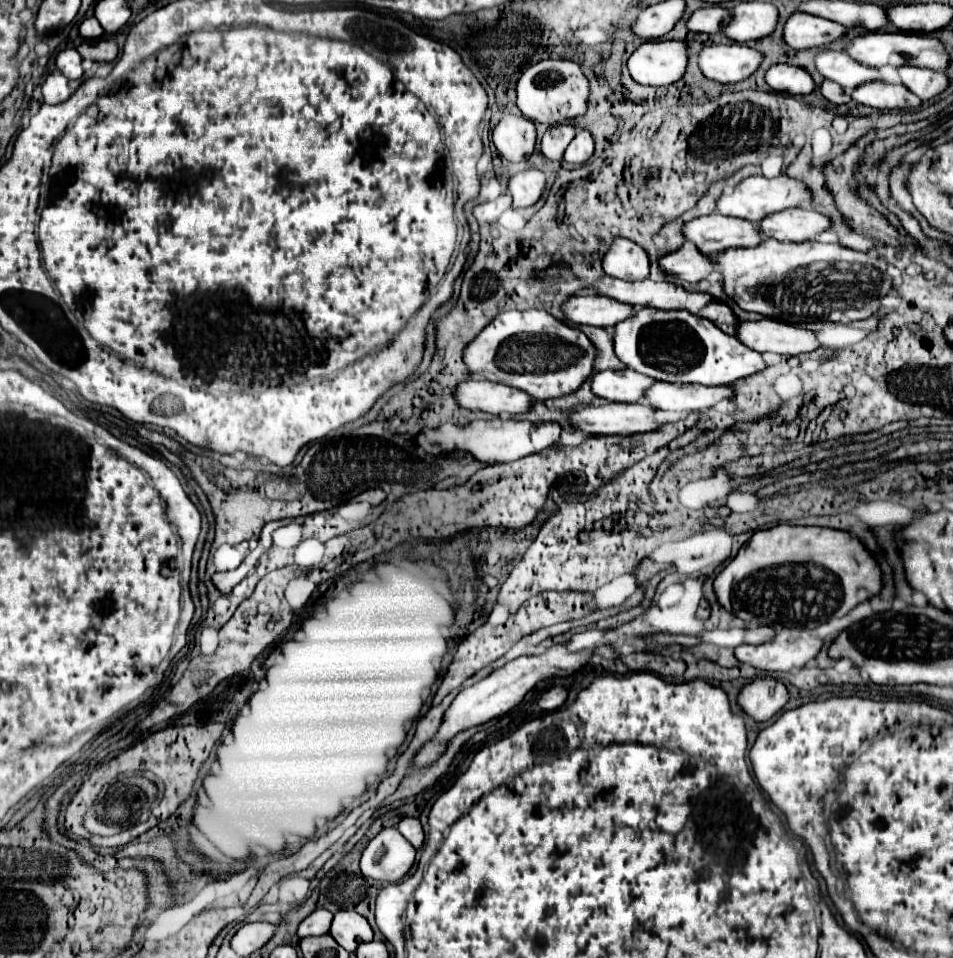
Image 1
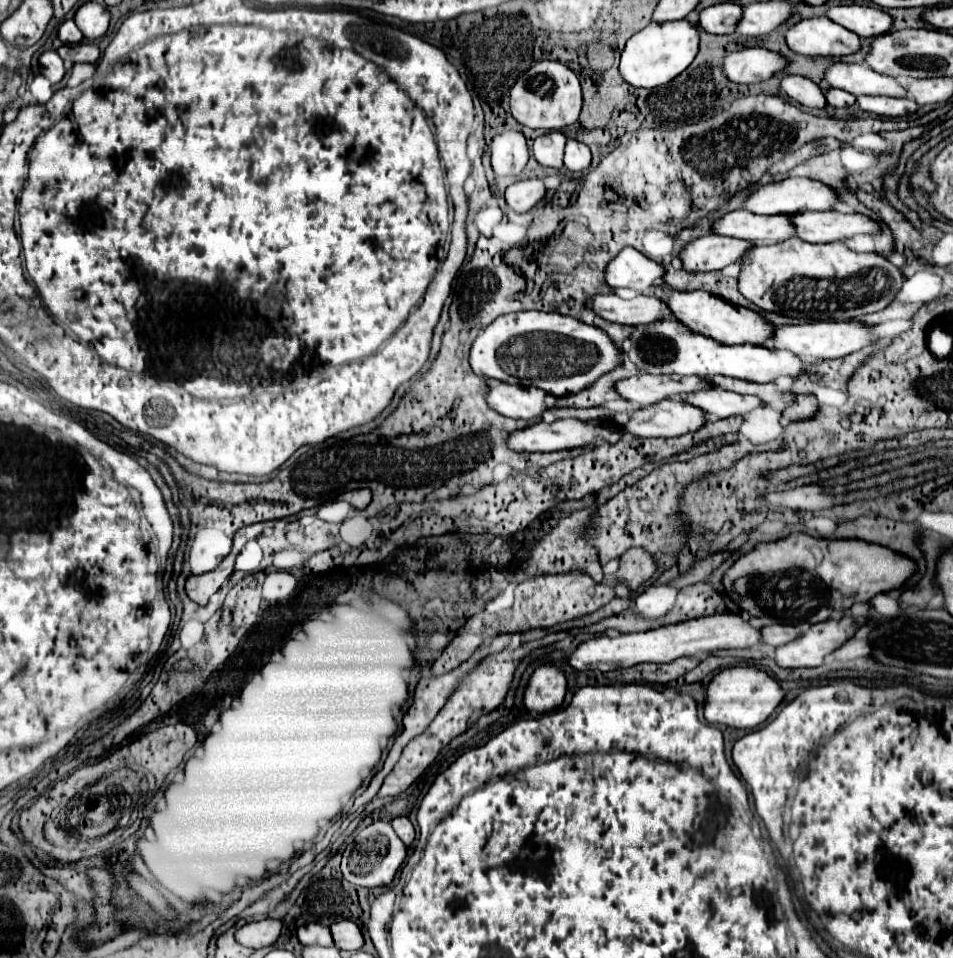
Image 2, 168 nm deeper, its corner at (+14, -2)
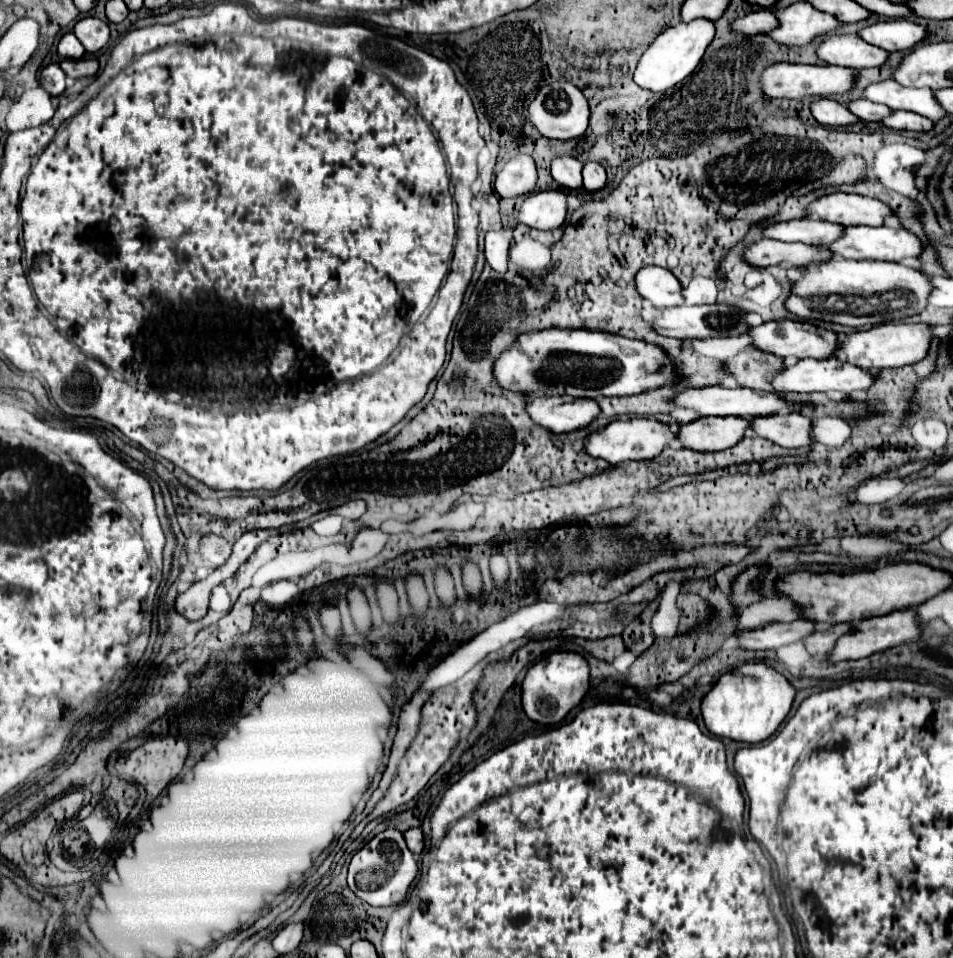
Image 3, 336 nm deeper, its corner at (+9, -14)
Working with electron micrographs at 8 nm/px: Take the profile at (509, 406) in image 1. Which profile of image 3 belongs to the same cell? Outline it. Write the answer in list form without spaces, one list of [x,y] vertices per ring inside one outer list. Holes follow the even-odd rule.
[[[536,396],[528,400],[526,410],[534,422],[542,424],[554,434],[588,428],[600,416],[596,400],[570,398],[570,396],[558,396],[558,398]]]

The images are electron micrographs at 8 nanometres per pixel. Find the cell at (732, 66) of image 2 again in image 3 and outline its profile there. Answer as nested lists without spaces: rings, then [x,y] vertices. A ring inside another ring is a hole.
[[[774,64],[768,66],[760,78],[762,92],[770,98],[826,98],[830,94],[846,94],[856,82],[858,70],[842,66],[806,66],[806,64]]]

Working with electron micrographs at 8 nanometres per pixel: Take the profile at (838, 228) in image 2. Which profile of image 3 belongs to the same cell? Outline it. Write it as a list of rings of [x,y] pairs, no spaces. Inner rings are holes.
[[[852,226],[846,234],[830,244],[830,250],[844,258],[854,260],[888,260],[900,262],[902,258],[918,258],[924,244],[904,228],[872,228]]]

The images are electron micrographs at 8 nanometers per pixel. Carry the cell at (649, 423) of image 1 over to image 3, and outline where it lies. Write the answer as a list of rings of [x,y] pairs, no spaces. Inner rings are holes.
[[[706,416],[692,424],[680,426],[678,438],[686,448],[700,452],[718,452],[726,450],[750,428],[750,420],[738,416]]]

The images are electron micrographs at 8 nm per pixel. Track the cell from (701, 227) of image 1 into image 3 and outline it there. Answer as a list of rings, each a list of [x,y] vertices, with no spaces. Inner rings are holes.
[[[790,220],[790,222],[778,222],[764,230],[766,238],[782,240],[782,242],[804,242],[804,244],[830,244],[830,240],[836,240],[842,236],[842,224],[830,224],[828,220]]]

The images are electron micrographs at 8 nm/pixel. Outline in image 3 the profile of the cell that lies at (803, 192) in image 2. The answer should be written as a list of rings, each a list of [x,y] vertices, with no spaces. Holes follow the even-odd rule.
[[[834,192],[820,200],[816,200],[810,208],[810,218],[824,218],[828,222],[844,224],[844,226],[884,226],[890,216],[894,216],[894,210],[868,196],[858,194],[846,194],[846,192]]]

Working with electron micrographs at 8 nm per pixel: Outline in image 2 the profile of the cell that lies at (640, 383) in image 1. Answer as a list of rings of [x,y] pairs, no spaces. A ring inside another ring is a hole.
[[[665,374],[665,376],[633,376],[633,378],[625,378],[615,382],[615,392],[637,404],[637,406],[647,406],[647,404],[655,404],[671,394],[681,394],[681,392],[695,392],[701,388],[709,388],[711,384],[703,382],[697,376],[673,376],[673,374]]]

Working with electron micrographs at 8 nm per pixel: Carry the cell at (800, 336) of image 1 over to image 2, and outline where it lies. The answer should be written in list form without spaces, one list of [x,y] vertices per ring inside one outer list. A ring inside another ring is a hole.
[[[811,322],[801,326],[777,326],[773,336],[763,344],[773,350],[791,350],[801,360],[829,360],[841,358],[851,352],[861,350],[863,346],[871,344],[873,336],[869,334],[869,326],[859,322]]]

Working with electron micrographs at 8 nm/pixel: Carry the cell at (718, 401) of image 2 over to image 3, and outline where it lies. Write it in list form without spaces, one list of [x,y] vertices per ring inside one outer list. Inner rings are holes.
[[[802,414],[754,418],[752,430],[782,448],[804,448],[812,444],[812,420]]]

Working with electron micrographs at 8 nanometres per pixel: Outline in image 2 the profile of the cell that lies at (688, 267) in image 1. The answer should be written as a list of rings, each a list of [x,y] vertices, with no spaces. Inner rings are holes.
[[[701,236],[685,244],[679,252],[679,260],[685,272],[713,272],[721,270],[743,258],[749,242],[727,236]]]

